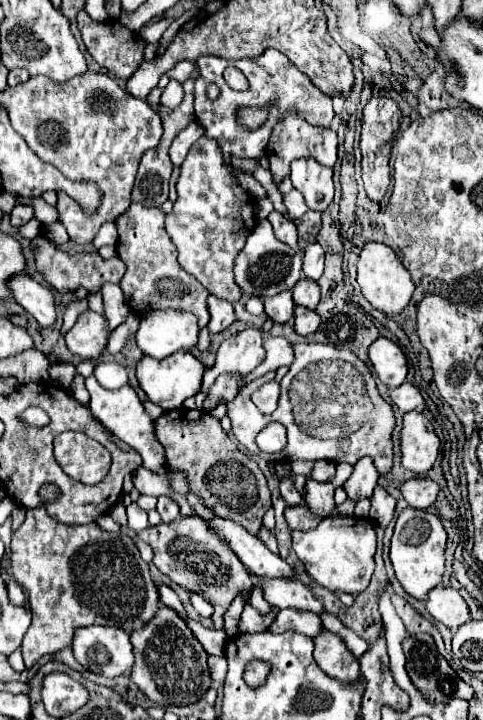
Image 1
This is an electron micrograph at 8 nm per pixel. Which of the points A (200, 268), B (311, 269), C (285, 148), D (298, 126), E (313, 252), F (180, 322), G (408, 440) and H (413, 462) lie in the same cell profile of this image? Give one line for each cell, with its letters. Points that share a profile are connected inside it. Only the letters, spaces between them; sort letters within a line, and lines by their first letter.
A
B E
C D
F
G H

